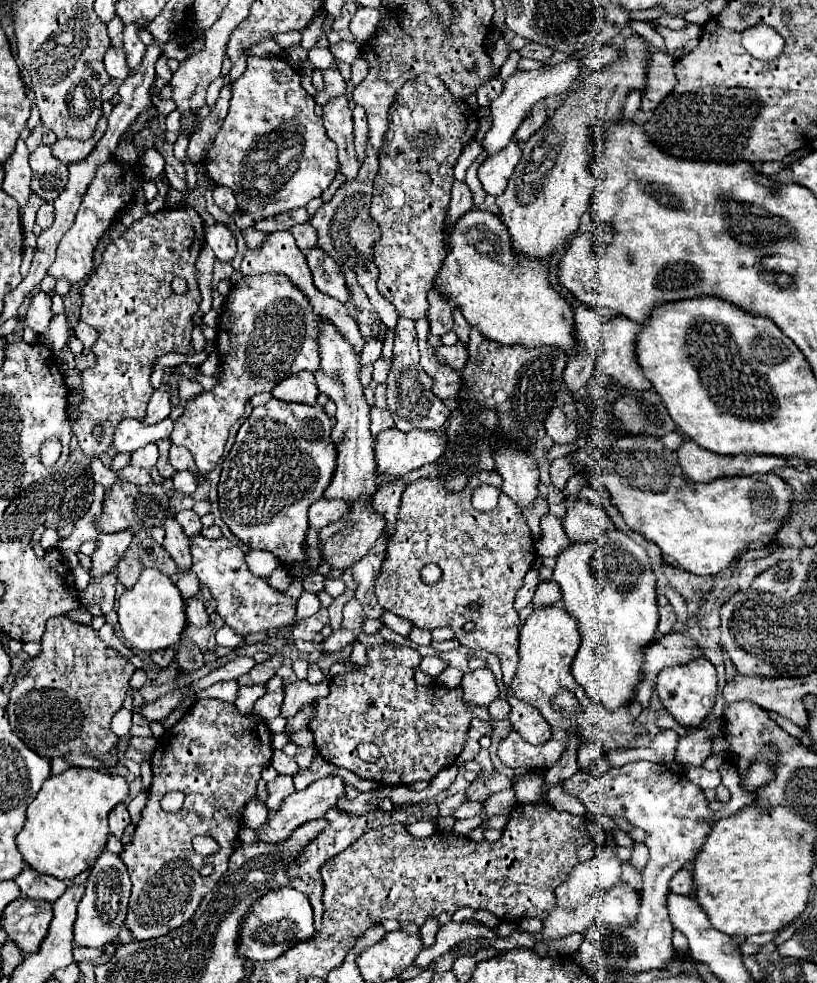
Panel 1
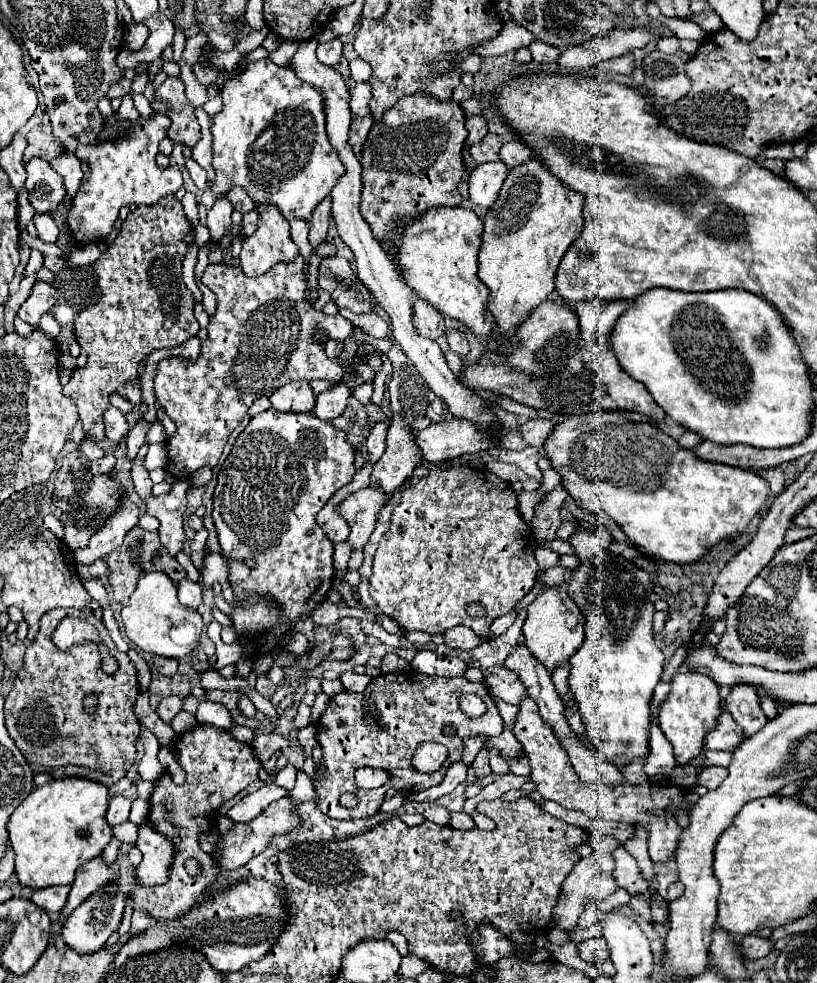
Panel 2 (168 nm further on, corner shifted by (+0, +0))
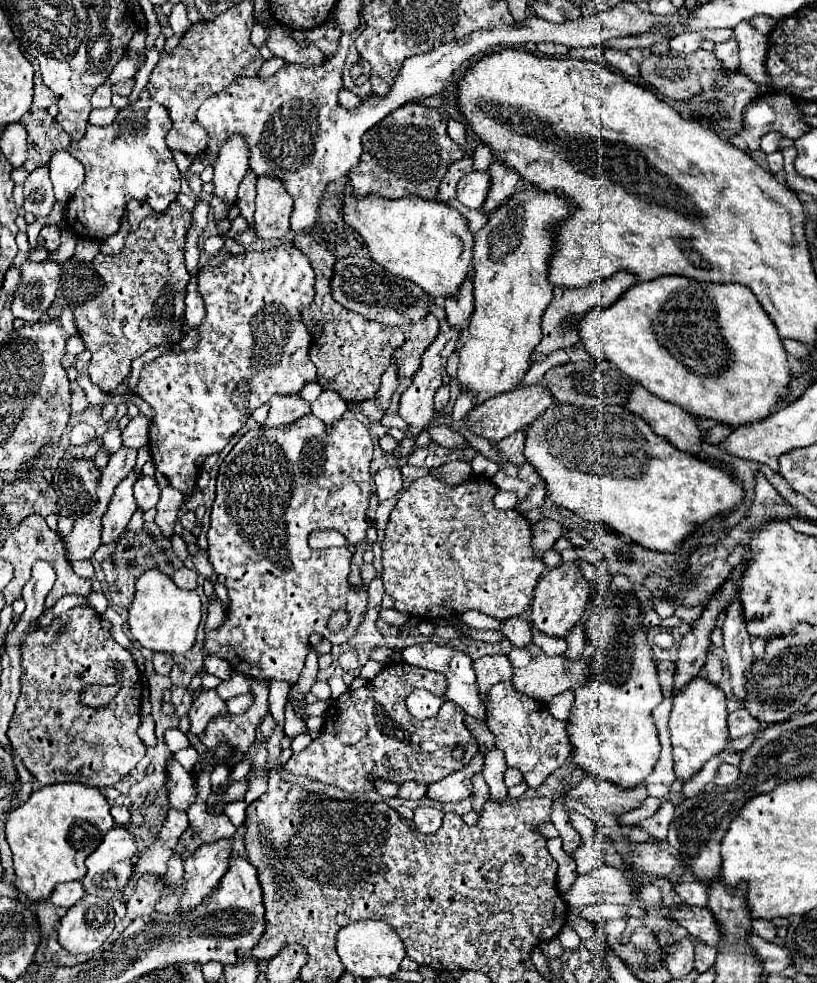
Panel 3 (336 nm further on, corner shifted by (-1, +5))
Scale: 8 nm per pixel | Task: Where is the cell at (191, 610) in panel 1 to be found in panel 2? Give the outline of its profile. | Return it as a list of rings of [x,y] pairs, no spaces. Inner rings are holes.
[[[182,579],[178,583],[178,599],[184,607],[198,609],[198,605],[202,603],[202,585],[192,583],[190,579]]]

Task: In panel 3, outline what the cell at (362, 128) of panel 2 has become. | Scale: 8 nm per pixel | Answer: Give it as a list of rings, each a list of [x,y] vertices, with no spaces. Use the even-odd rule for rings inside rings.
[[[343,88],[341,92],[339,92],[339,102],[349,110],[349,108],[357,108],[359,104],[361,104],[361,98],[353,92],[353,90],[349,90],[349,88]]]

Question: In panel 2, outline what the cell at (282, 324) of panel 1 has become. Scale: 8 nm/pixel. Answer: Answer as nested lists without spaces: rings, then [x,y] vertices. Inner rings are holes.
[[[298,255],[292,263],[278,263],[260,277],[248,277],[240,271],[240,267],[226,263],[206,267],[202,281],[216,295],[216,315],[208,323],[208,339],[202,341],[202,353],[196,361],[194,359],[182,361],[176,357],[162,359],[158,363],[154,379],[156,399],[162,403],[164,411],[178,427],[176,435],[168,441],[168,465],[166,465],[166,469],[178,479],[190,477],[200,467],[212,469],[218,463],[230,433],[248,413],[252,401],[258,399],[260,395],[272,395],[272,391],[294,379],[308,381],[342,379],[344,369],[338,365],[338,361],[326,357],[324,343],[316,339],[316,333],[322,333],[326,341],[338,337],[344,339],[352,333],[354,325],[342,315],[330,317],[312,307],[312,301],[308,299],[308,285],[304,281],[302,265],[304,259],[302,255]]]

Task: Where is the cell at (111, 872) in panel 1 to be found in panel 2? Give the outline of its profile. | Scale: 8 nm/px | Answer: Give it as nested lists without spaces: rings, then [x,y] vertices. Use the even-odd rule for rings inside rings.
[[[120,881],[106,883],[106,887],[100,887],[98,891],[94,891],[94,895],[90,895],[90,899],[86,899],[82,905],[78,905],[72,911],[72,915],[66,919],[62,933],[60,933],[64,943],[78,953],[98,951],[108,941],[108,937],[120,927],[124,907],[126,907],[126,893],[124,893]]]

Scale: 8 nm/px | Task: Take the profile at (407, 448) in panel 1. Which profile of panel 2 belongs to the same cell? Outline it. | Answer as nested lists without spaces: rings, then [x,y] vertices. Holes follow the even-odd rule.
[[[456,417],[430,425],[422,431],[414,431],[414,439],[418,439],[422,461],[430,465],[494,445],[494,439],[490,439],[486,433],[480,433],[472,421]]]

